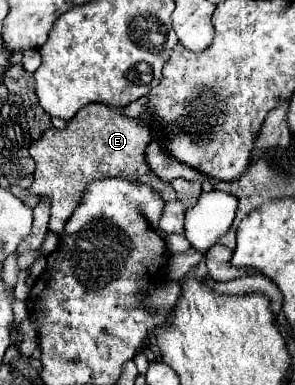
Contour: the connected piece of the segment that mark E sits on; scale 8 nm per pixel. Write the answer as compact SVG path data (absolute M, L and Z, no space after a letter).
M91 103L85 109L81 109L63 131L59 129L49 129L41 139L37 139L31 145L31 157L35 159L35 181L29 187L31 193L35 195L45 195L51 197L51 221L49 221L49 231L53 233L61 233L65 221L71 217L71 213L75 211L75 207L81 203L81 193L85 191L87 183L91 183L93 179L101 179L101 177L125 177L137 183L145 183L151 185L153 189L157 189L161 193L161 197L165 201L175 199L175 191L171 187L169 181L157 179L157 175L153 175L153 171L149 171L149 165L145 163L145 147L153 141L153 127L141 119L131 119L125 113L125 107L111 107L105 103Z

